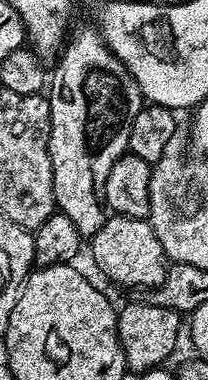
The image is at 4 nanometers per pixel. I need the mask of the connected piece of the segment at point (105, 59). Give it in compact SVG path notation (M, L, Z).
M86 27L69 36L68 42L61 48L62 60L58 68L53 68L52 78L48 83L50 101L50 160L54 174L54 201L57 210L72 225L76 225L83 237L92 237L105 224L108 218L99 184L94 184L94 175L104 177L112 169L114 162L121 155L127 154L132 133L132 121L136 113L144 106L140 85L128 73L126 66L114 56L114 48L102 40L101 30Z

